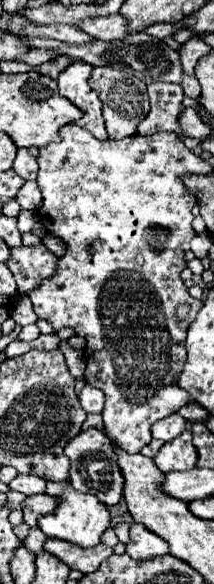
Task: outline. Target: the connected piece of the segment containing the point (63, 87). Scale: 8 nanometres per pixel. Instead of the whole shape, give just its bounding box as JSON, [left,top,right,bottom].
[57,62,109,140]

